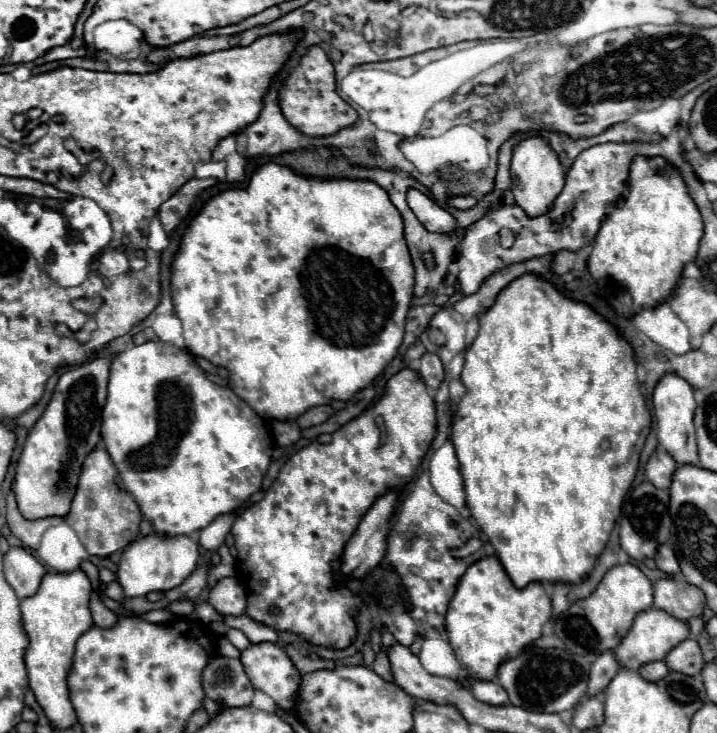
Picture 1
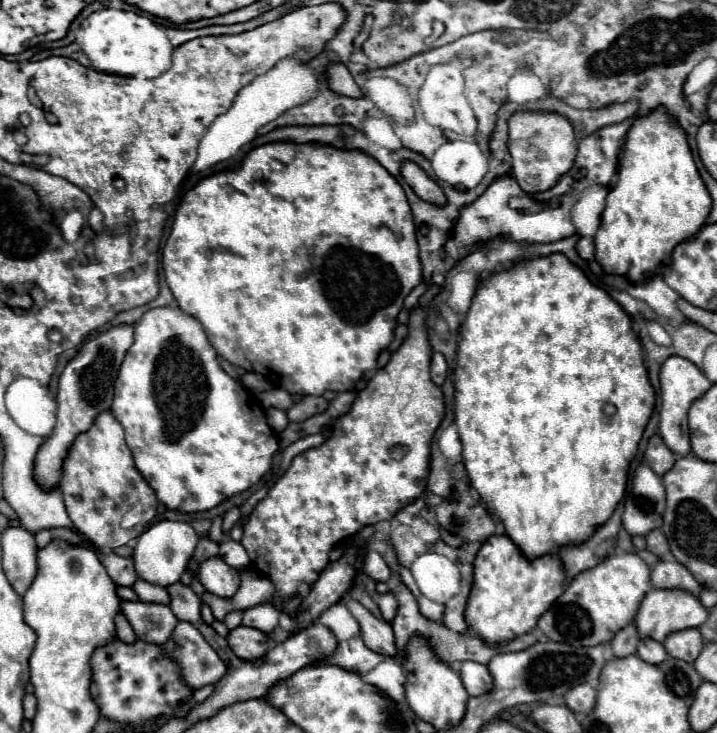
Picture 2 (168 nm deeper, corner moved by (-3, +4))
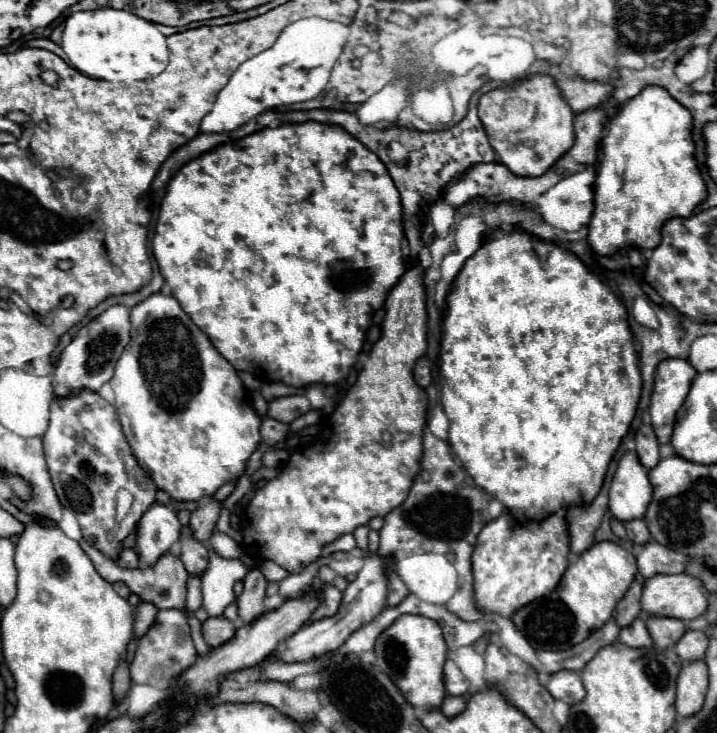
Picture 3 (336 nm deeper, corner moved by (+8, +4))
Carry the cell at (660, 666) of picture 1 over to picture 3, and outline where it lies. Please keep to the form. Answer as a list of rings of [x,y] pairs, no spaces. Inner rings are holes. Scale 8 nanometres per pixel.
[[[636,618],[628,628],[620,630],[620,642],[630,648],[650,648],[652,646],[648,628],[640,618]]]

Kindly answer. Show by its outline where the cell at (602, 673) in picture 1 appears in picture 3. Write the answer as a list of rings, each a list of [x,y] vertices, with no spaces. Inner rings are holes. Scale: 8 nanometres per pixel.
[[[636,578],[634,584],[630,586],[630,590],[626,592],[626,596],[618,602],[616,606],[616,614],[614,620],[618,624],[618,628],[626,628],[632,624],[634,618],[640,616],[640,590],[642,590],[642,578]]]

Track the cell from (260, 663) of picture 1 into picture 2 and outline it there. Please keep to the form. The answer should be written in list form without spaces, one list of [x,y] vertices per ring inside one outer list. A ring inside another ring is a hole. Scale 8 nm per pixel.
[[[237,626],[237,628],[229,630],[227,642],[229,642],[231,650],[235,652],[235,656],[239,656],[241,660],[257,660],[269,648],[267,634],[263,634],[255,628],[249,628],[249,626]]]

